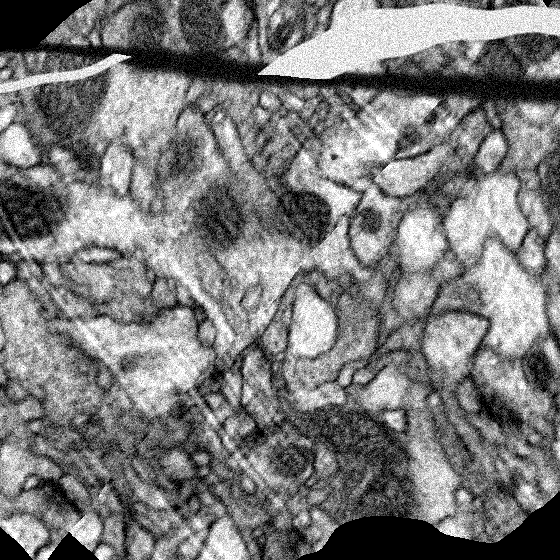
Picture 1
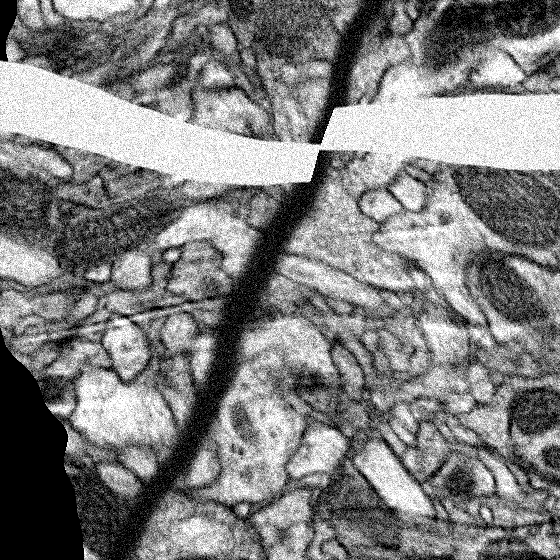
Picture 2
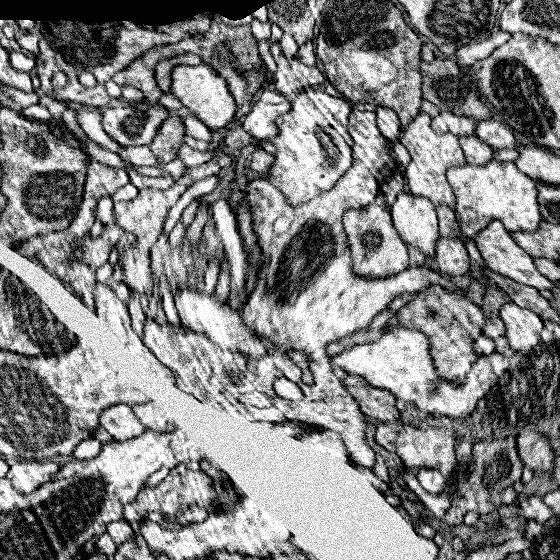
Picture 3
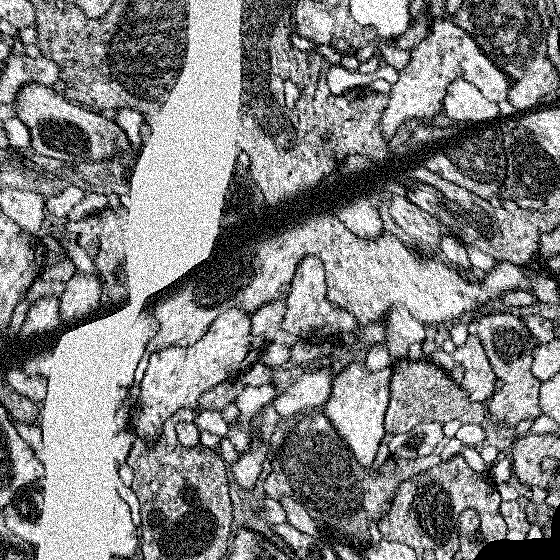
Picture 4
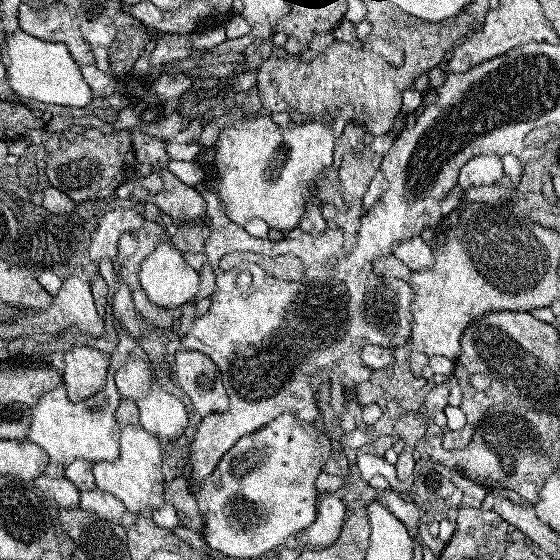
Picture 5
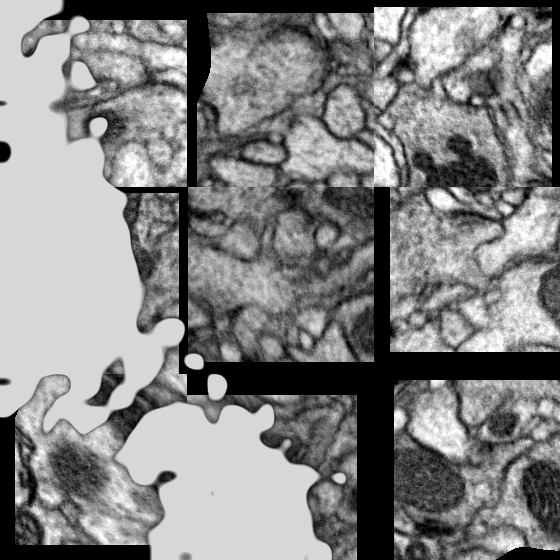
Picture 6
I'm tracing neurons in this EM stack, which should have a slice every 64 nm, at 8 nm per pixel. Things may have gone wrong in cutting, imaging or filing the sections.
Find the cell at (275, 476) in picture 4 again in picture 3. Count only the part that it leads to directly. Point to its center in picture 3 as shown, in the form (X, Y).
(234, 53)

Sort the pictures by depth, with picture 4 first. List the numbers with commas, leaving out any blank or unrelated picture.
4, 6, 2, 3, 1, 5

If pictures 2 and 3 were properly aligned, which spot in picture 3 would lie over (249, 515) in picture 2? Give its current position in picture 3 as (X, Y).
(325, 83)

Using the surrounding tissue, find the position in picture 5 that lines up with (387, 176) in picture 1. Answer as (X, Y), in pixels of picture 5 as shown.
(225, 427)

